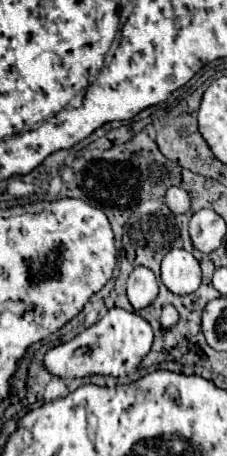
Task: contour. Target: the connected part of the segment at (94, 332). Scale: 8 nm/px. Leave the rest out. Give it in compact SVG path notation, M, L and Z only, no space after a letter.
M120 307L110 309L96 325L76 335L72 341L50 349L44 357L44 367L64 379L88 377L88 375L110 375L124 377L132 373L140 361L150 353L152 347L152 327L136 313L128 313Z

